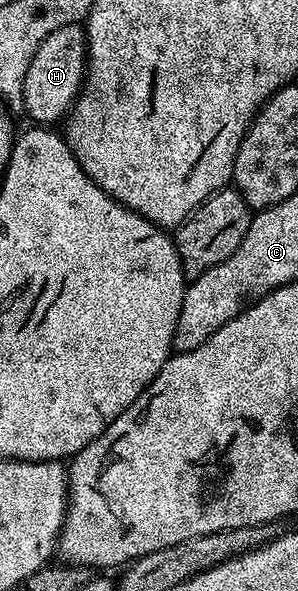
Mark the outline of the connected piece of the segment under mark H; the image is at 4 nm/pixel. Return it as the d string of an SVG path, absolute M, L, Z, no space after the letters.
M67 24L66 27L50 33L31 57L23 77L24 114L30 115L32 122L37 125L60 124L72 111L74 101L81 94L81 84L85 82L86 62L85 33L78 24Z

